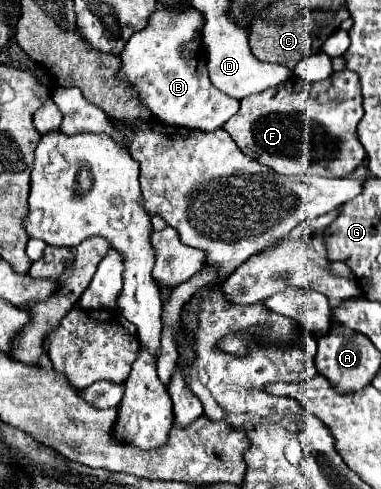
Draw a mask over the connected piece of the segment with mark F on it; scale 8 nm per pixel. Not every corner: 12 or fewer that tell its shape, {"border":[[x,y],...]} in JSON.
{"border":[[293,76],[223,124],[277,174],[343,178],[365,158],[359,76]]}

